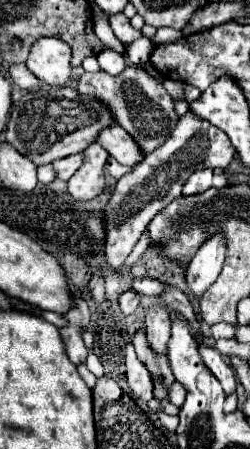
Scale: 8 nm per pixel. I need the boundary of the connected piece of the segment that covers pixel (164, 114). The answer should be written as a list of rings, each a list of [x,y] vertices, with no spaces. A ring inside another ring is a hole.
[[[130,65],[118,77],[110,77],[104,71],[84,73],[78,79],[78,91],[82,95],[94,95],[100,101],[106,101],[106,105],[110,105],[114,109],[114,117],[118,117],[118,125],[124,127],[138,141],[138,145],[142,145],[144,153],[150,153],[158,145],[162,145],[162,141],[166,141],[166,137],[178,123],[178,115],[174,111],[174,101],[170,99],[170,95],[162,87],[162,83],[158,83],[142,67]]]

